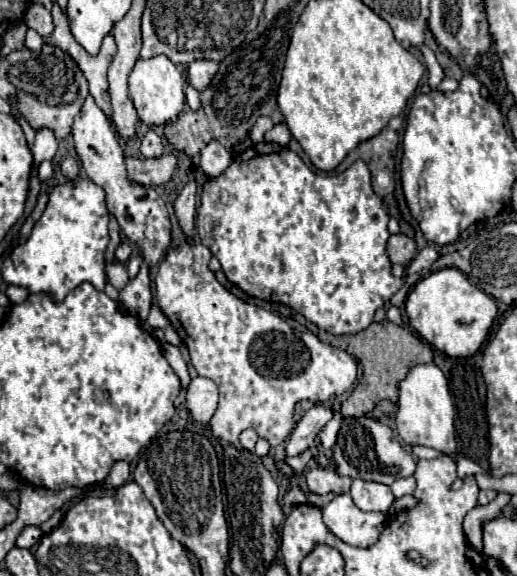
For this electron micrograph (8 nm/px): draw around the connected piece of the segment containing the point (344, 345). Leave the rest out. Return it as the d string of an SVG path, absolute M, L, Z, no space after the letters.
M388 320L388 324L386 322L372 322L366 330L358 332L358 334L348 334L348 336L334 336L334 334L320 330L318 338L326 344L332 344L332 346L342 348L348 354L356 356L364 368L362 382L354 388L350 398L344 404L340 404L342 416L352 416L352 418L366 416L384 398L398 402L398 384L406 378L408 370L416 364L428 364L434 360L434 352L432 352L430 344L426 344L414 332L392 324L390 320Z

